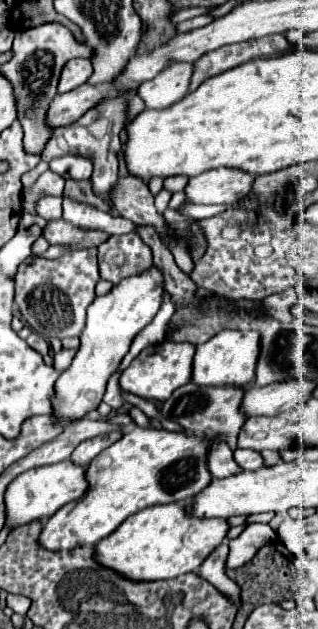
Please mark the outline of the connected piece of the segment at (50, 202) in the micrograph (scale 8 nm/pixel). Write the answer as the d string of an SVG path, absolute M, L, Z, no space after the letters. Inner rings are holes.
M54 196L42 198L36 206L36 212L44 220L60 220L62 218L62 198L54 198Z

